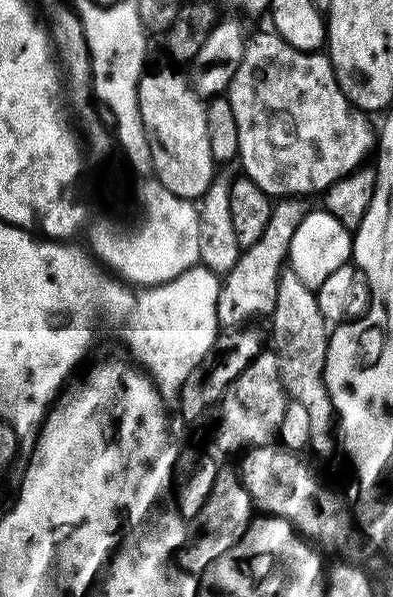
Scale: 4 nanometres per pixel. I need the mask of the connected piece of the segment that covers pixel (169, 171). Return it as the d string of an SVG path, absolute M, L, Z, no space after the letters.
M172 76L169 80L156 80L153 84L141 83L138 106L149 140L151 171L155 179L166 186L170 194L184 200L199 201L214 179L205 101L192 91L187 79L179 80Z

